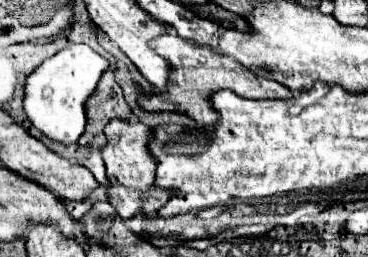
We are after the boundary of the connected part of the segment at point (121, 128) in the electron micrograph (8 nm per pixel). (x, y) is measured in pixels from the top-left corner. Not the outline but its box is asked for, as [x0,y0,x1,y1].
[103,119,167,219]

